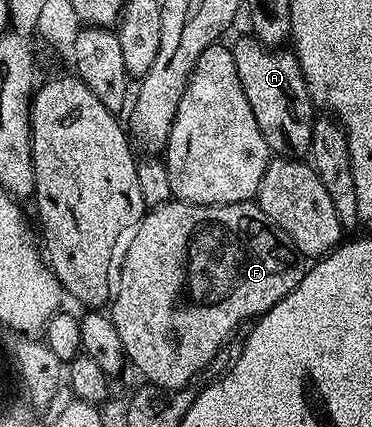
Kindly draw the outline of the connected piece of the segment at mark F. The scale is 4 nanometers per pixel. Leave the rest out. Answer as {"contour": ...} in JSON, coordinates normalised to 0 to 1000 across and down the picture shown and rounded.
{"contour":[[[460,464],[446,478],[425,487],[406,487],[368,534],[358,536],[347,555],[349,574],[339,581],[339,593],[328,600],[328,630],[312,637],[312,672],[301,684],[301,710],[290,721],[290,738],[306,747],[312,773],[323,780],[323,801],[339,822],[341,845],[352,855],[371,859],[371,871],[384,881],[384,892],[401,895],[417,909],[438,913],[465,913],[470,909],[497,909],[519,902],[522,878],[551,874],[554,859],[575,845],[578,834],[599,822],[597,803],[626,782],[640,768],[648,749],[664,754],[710,738],[753,698],[785,689],[785,679],[812,656],[817,635],[815,611],[806,607],[798,585],[780,569],[774,548],[699,492],[691,473],[664,473],[659,478],[508,478],[492,468]]]}

